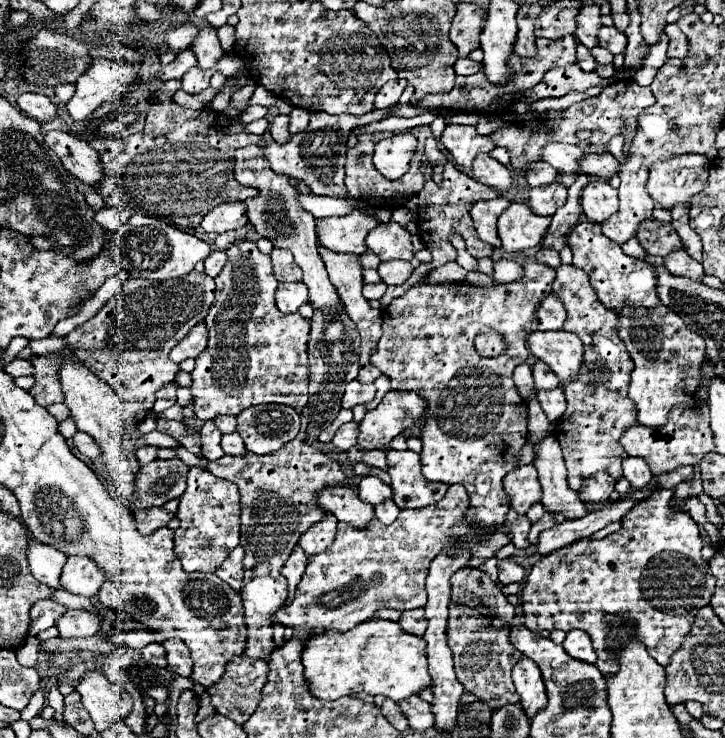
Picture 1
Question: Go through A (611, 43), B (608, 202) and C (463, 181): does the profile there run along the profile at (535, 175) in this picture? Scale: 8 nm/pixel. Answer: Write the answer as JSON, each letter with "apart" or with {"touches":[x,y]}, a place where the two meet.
{"A":"apart","B":"apart","C":"apart"}

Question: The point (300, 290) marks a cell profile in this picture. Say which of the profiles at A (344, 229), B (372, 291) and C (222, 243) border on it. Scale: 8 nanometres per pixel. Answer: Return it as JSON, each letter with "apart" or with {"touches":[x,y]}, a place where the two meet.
{"A":"apart","B":"apart","C":"apart"}

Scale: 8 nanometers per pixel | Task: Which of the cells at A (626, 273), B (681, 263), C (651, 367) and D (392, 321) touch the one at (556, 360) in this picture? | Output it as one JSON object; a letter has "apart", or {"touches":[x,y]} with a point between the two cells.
{"A":"apart","B":"apart","C":"apart","D":{"touches":[527,344]}}

